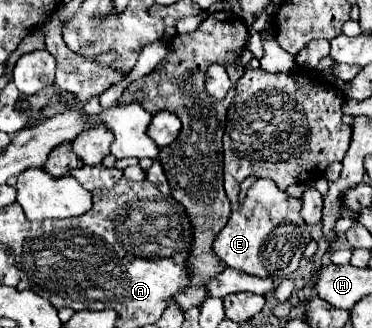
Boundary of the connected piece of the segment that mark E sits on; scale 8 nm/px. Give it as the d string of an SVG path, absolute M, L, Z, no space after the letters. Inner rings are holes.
M258 179L244 199L244 203L232 211L226 227L214 241L214 253L234 269L240 269L258 277L272 277L276 281L288 277L298 269L306 245L312 241L308 225L300 217L300 201L282 193L274 181Z

